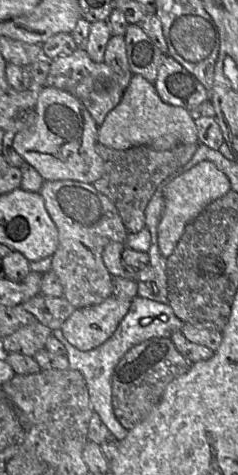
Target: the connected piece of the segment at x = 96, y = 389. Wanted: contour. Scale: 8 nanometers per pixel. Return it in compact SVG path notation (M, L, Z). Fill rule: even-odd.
M141 296L131 299L131 305L118 324L116 330L103 344L90 351L80 351L73 347L64 337L61 330L52 331L53 334L65 347L65 355L69 361L69 369L79 371L86 381L90 404L102 422L106 425L111 434L121 441L128 433L117 420L112 408L111 378L113 371L123 355L134 345L154 337L169 337L175 331L182 328L181 321L173 312L169 304L156 302ZM160 316L167 316L167 321L163 321Z

